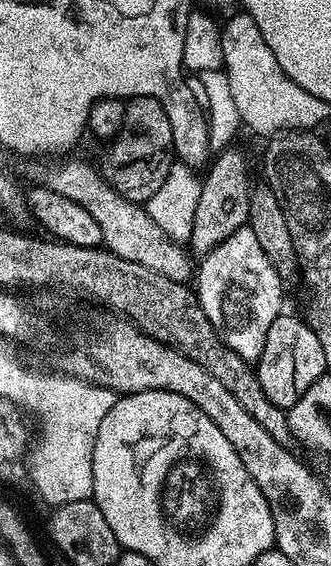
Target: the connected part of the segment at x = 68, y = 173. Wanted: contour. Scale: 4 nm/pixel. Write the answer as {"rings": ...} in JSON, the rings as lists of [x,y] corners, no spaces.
{"rings":[[[46,156],[41,160],[30,160],[26,166],[26,174],[39,186],[52,192],[60,192],[68,200],[80,204],[100,224],[102,246],[124,260],[132,260],[132,264],[144,264],[144,268],[152,268],[152,272],[160,272],[160,276],[168,276],[168,280],[189,283],[195,273],[196,266],[188,253],[187,247],[174,242],[148,216],[145,205],[120,196],[102,179],[97,165],[89,166],[82,158],[66,158],[70,156]]]}

